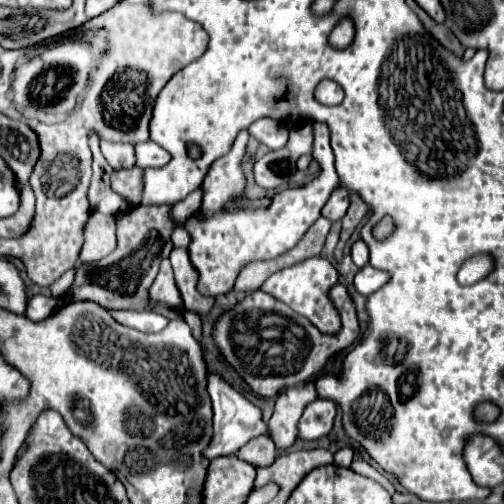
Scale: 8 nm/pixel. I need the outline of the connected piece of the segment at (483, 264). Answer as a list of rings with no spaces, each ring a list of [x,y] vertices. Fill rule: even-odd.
[[[476,254],[464,262],[464,268],[458,272],[458,282],[462,286],[476,284],[478,280],[486,278],[494,270],[494,258],[492,254]]]

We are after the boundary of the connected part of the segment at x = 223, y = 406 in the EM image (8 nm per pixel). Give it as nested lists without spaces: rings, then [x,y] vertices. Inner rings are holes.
[[[208,368],[208,392],[212,398],[214,408],[214,436],[210,446],[204,450],[206,458],[218,458],[226,454],[236,454],[244,444],[248,444],[252,438],[266,432],[266,422],[262,420],[262,410],[250,402],[242,392],[238,392],[232,384],[228,384],[218,372]]]

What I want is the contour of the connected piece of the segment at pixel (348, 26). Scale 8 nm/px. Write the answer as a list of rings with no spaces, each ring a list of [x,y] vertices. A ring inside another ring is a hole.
[[[340,20],[338,26],[334,28],[334,32],[330,34],[330,44],[334,48],[344,48],[344,46],[348,46],[352,42],[352,38],[354,38],[352,22],[350,20]]]

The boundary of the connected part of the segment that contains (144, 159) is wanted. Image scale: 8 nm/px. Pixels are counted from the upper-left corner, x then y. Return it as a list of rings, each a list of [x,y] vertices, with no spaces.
[[[152,140],[136,144],[134,150],[136,150],[136,166],[138,166],[138,168],[164,166],[164,164],[168,164],[170,158],[172,158],[162,146],[156,146]]]

